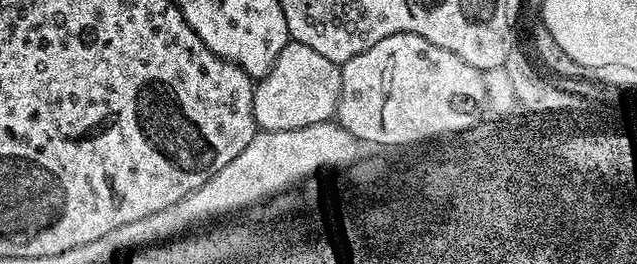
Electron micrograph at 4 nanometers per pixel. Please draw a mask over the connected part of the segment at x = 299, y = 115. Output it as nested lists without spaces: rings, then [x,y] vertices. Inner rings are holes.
[[[288,41],[277,55],[269,75],[256,84],[253,95],[253,115],[260,130],[293,131],[313,127],[313,123],[330,121],[336,116],[341,95],[340,66],[334,65],[325,55],[305,47],[305,43]]]

